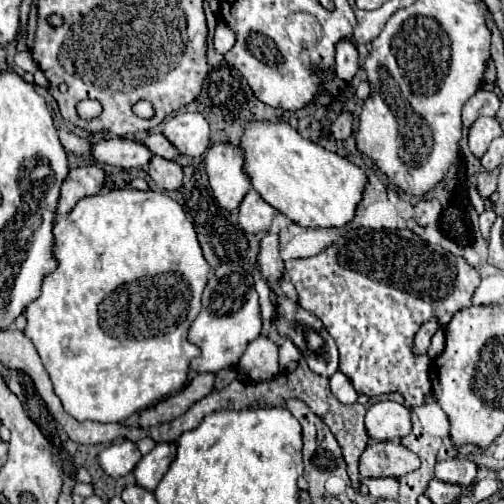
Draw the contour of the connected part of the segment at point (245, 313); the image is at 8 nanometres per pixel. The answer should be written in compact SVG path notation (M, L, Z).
M232 262L222 264L210 276L202 296L202 310L188 332L188 340L202 350L202 354L190 362L190 368L196 372L218 372L238 364L246 346L260 336L260 328L260 304L252 272Z

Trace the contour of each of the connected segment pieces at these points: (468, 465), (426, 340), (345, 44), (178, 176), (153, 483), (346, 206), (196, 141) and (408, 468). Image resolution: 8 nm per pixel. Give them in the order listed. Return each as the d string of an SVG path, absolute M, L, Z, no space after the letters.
M450 458L436 462L436 478L452 484L472 486L476 478L476 464L466 458Z
M428 320L426 324L422 324L422 328L416 332L416 338L414 338L414 354L426 354L428 352L430 340L438 328L440 326L436 320Z
M342 38L336 44L336 72L342 76L342 80L352 80L352 76L358 70L358 52L352 40Z
M152 156L148 164L148 174L158 188L178 190L182 186L182 168L176 162L166 160L162 156Z
M174 442L156 444L154 450L138 462L138 468L134 468L136 484L146 490L154 490L158 486L158 482L162 480L162 476L166 474L166 470L170 468L174 456L176 456Z
M250 122L240 146L246 150L246 174L250 176L254 190L258 190L270 206L280 210L292 222L300 224L302 228L338 228L346 226L356 216L356 208L362 202L362 194L368 184L368 172L352 164L346 156L338 156L336 152L330 152L324 146L302 138L284 122Z
M200 112L172 116L164 126L164 136L186 156L202 156L210 144L208 122Z
M374 442L368 444L360 458L360 476L376 478L376 476L394 476L414 472L420 468L420 458L410 452L406 446L396 442Z

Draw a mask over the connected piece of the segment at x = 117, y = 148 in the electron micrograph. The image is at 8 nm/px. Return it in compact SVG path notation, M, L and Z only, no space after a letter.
M114 136L110 140L102 140L100 146L92 148L92 158L96 162L106 162L122 168L142 168L148 164L152 152L138 140Z

